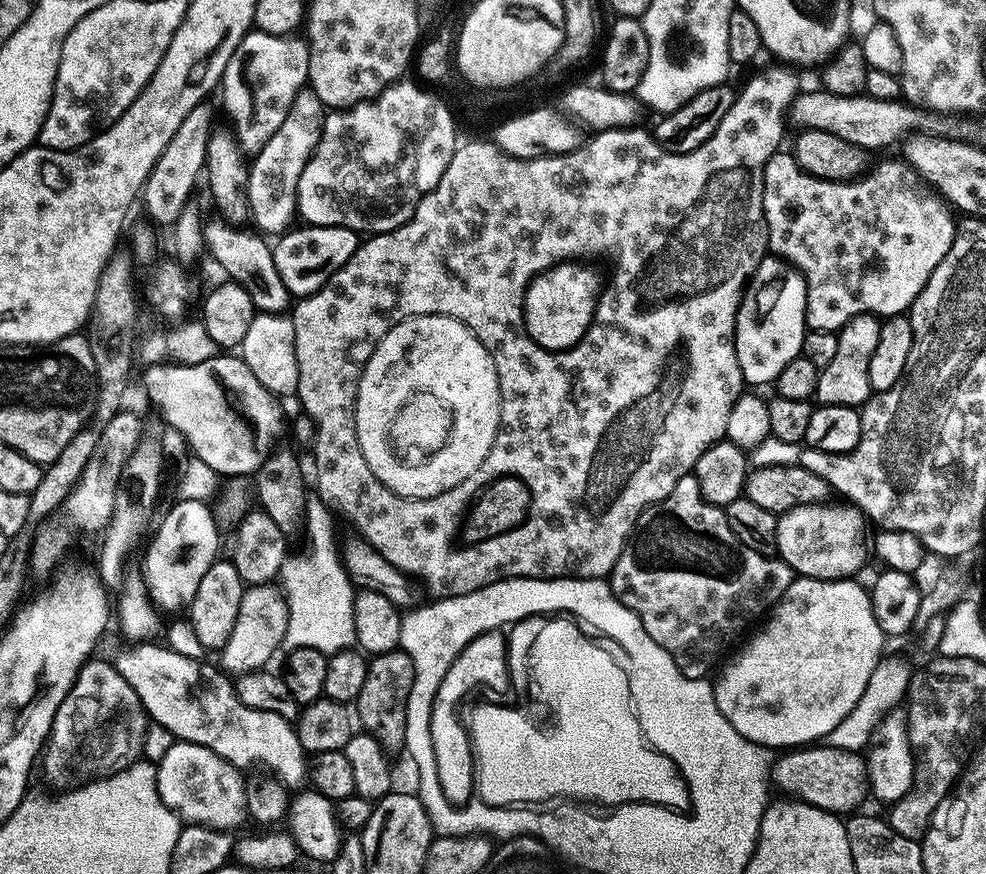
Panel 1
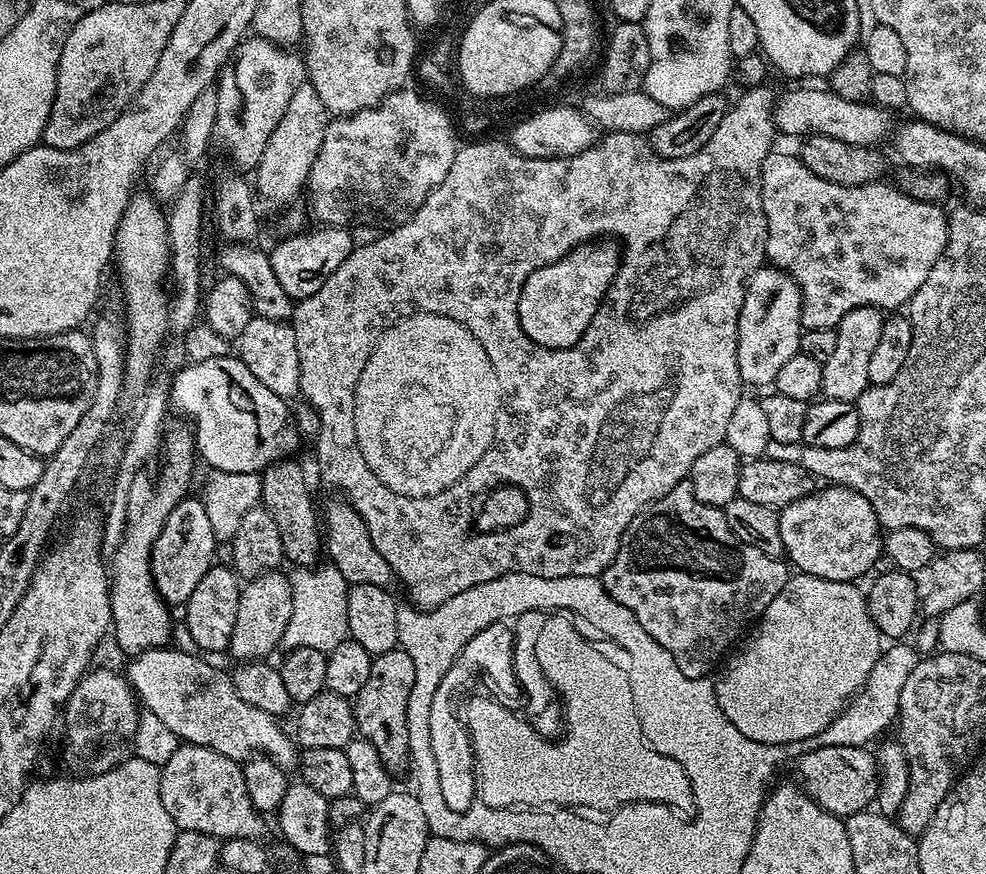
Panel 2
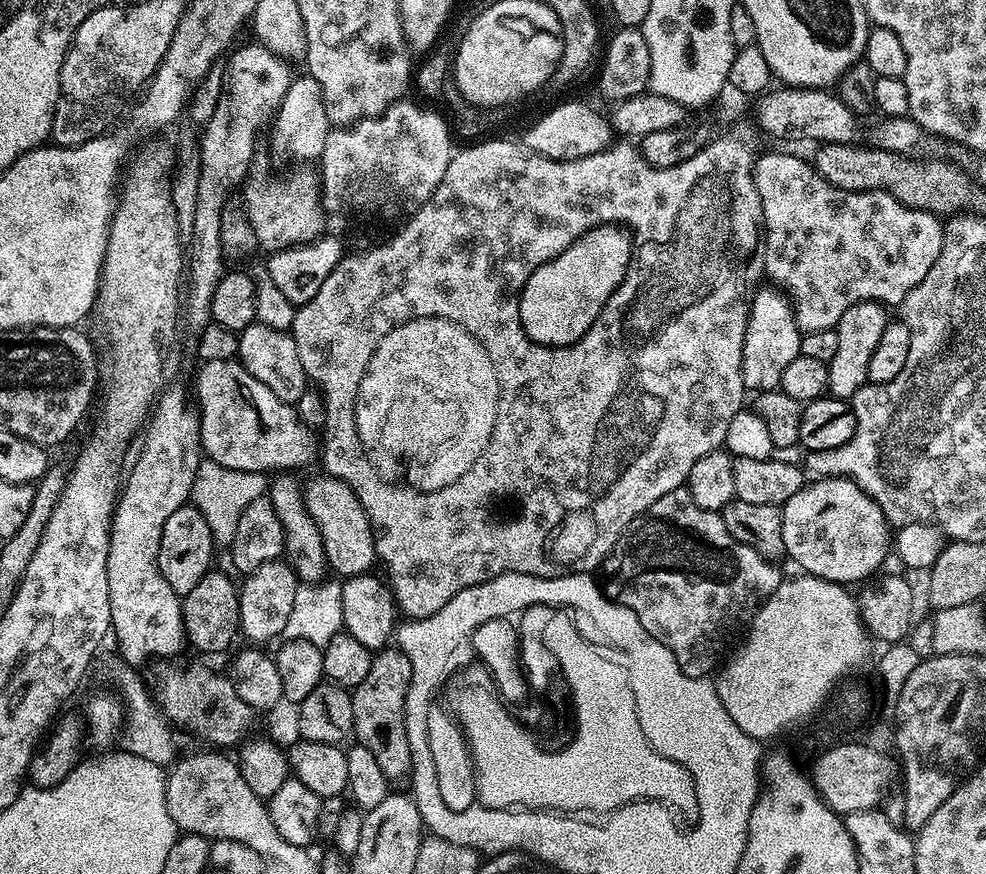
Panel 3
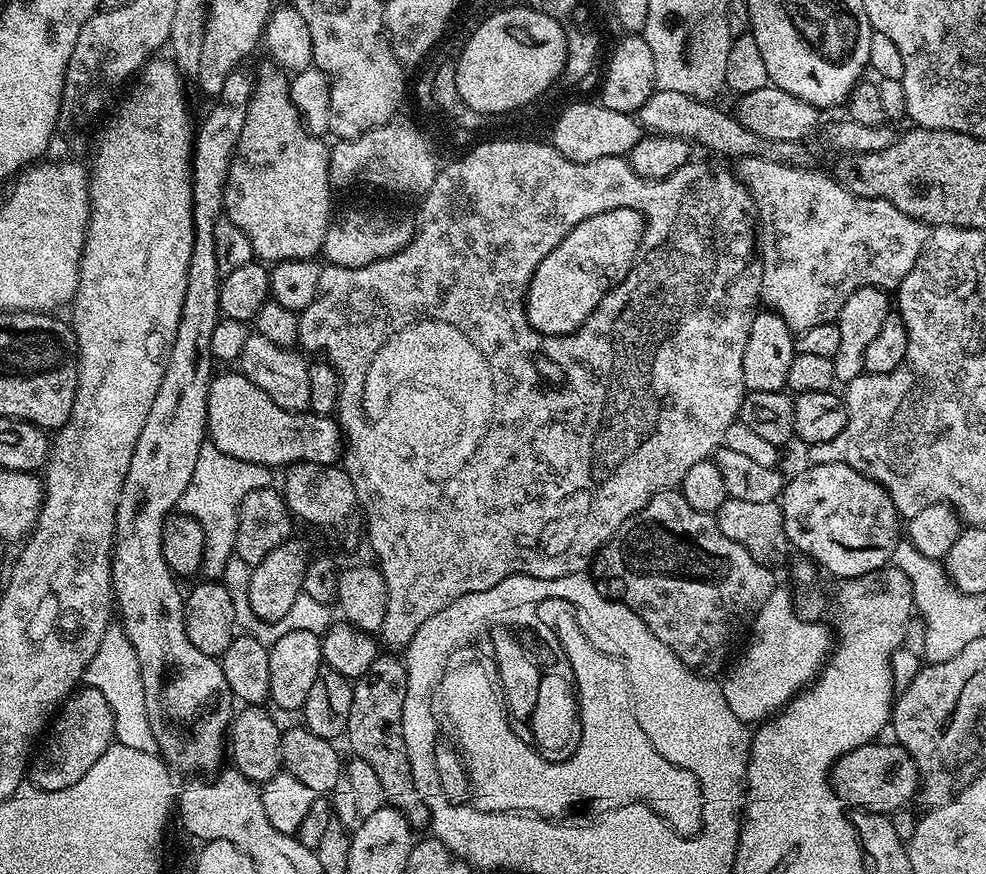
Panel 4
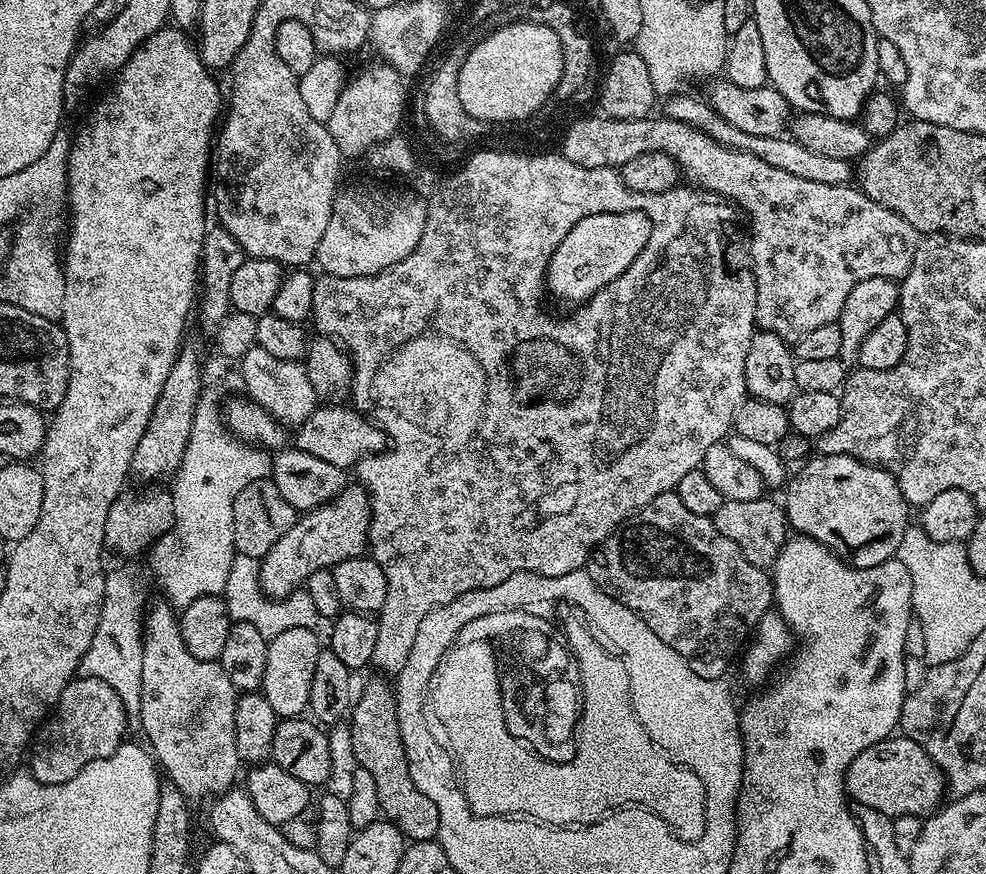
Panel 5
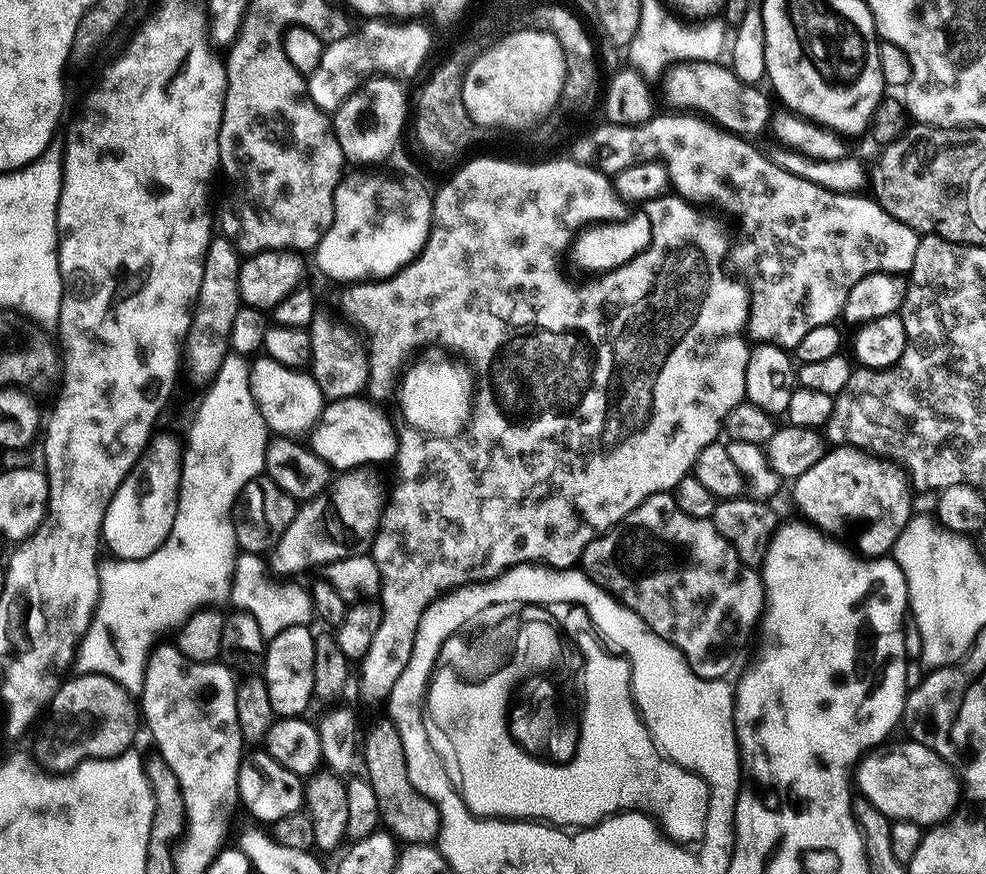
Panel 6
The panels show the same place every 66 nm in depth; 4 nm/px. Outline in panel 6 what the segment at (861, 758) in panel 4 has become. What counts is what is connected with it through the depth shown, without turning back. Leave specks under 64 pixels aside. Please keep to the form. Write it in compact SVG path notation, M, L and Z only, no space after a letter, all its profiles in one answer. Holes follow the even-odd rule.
M904 738L893 748L872 750L857 763L854 784L859 795L869 800L891 821L905 820L921 826L944 823L953 815L962 796L962 781L951 766L934 750L911 738ZM881 751L881 752L880 752ZM868 756L868 757L867 757Z

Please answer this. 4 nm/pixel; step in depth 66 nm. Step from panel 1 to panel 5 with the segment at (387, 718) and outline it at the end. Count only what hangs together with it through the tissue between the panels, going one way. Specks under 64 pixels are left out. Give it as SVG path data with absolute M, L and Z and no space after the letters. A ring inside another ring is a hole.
M374 680L365 686L364 693L359 696L360 693L350 708L354 754L357 765L370 770L370 778L374 778L381 817L389 820L409 841L436 840L440 831L438 806L434 806L434 802L430 802L430 798L414 786L414 778L410 778L410 766L398 726L393 685L389 681L387 684L384 680Z

